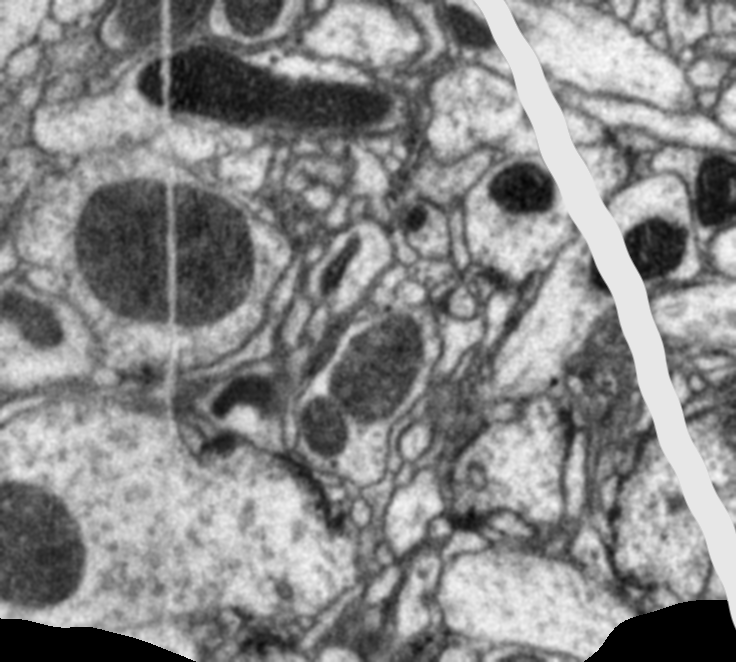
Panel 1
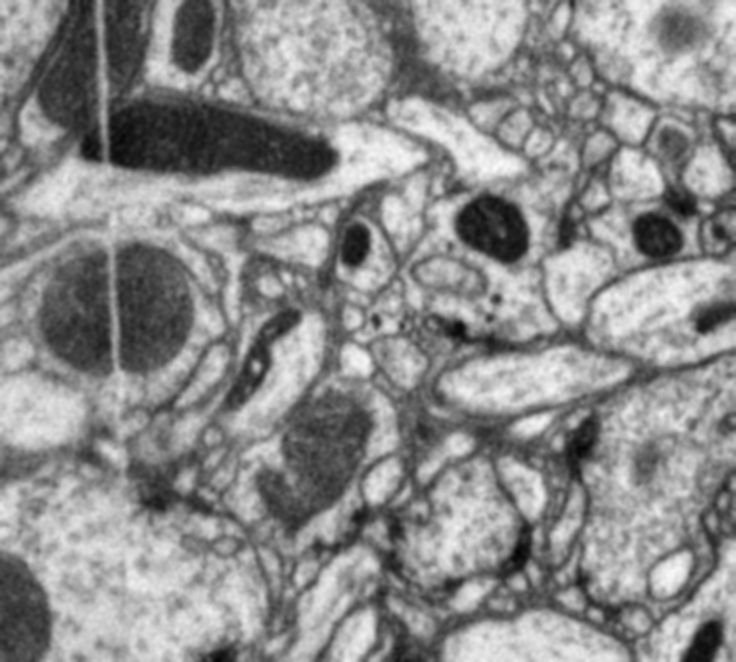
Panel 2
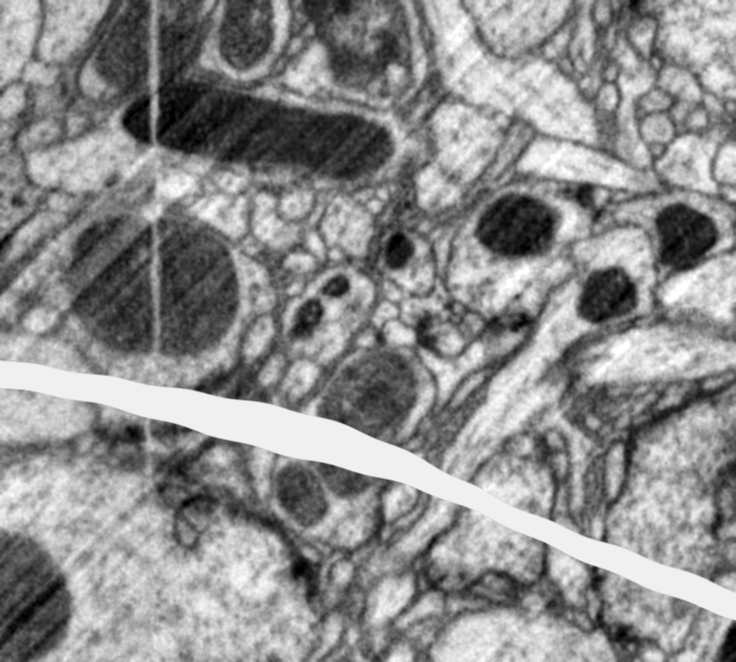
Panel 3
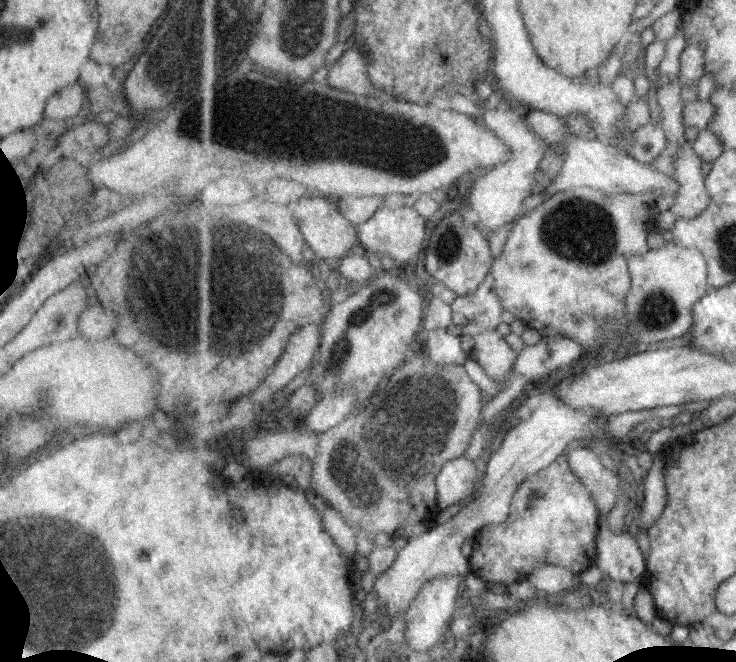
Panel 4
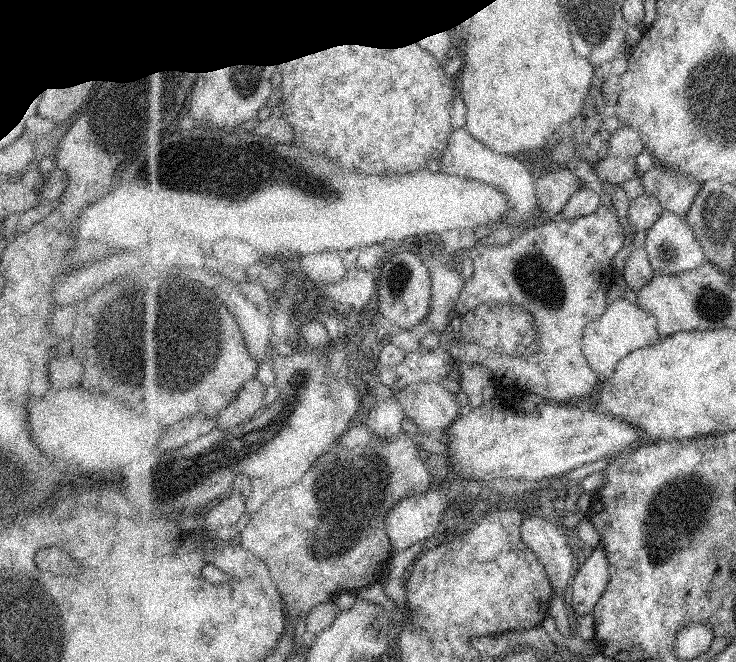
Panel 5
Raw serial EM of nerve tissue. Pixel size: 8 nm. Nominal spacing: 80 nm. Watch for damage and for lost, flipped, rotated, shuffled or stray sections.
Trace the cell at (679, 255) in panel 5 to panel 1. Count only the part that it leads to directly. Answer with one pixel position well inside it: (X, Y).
(735, 110)

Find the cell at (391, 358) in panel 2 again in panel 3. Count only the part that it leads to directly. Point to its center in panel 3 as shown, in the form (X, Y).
(445, 338)

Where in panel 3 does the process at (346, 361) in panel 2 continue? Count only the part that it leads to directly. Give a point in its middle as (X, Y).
(397, 334)

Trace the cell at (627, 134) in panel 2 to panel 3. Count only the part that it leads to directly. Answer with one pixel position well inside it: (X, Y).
(678, 81)

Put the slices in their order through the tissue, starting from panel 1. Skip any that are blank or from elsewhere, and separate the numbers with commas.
1, 3, 4, 2, 5

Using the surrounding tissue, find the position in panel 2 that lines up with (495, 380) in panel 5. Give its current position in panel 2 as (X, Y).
(461, 331)

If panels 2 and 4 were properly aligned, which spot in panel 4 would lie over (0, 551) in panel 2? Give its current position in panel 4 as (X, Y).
(75, 522)

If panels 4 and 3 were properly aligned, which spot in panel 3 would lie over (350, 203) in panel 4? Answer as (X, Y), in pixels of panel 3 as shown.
(298, 203)

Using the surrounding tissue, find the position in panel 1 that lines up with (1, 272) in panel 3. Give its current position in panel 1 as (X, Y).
(16, 238)

